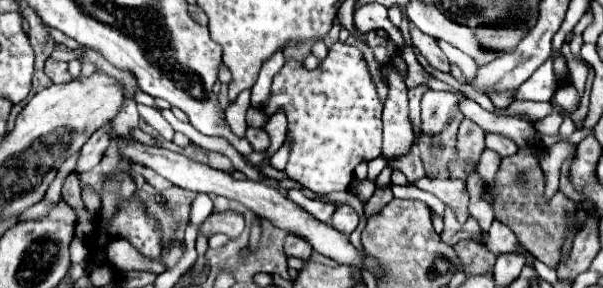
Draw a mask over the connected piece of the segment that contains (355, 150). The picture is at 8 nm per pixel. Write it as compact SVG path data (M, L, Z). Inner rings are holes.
M337 41L329 49L327 59L311 71L301 61L287 59L283 69L273 77L271 95L269 95L269 101L263 107L263 111L271 117L279 111L279 107L287 115L287 135L291 141L285 175L305 187L311 187L311 191L315 191L315 193L347 191L349 183L353 179L355 167L361 161L371 161L381 155L381 131L383 131L381 109L383 109L383 103L371 81L371 73L367 69L365 57L357 47Z

